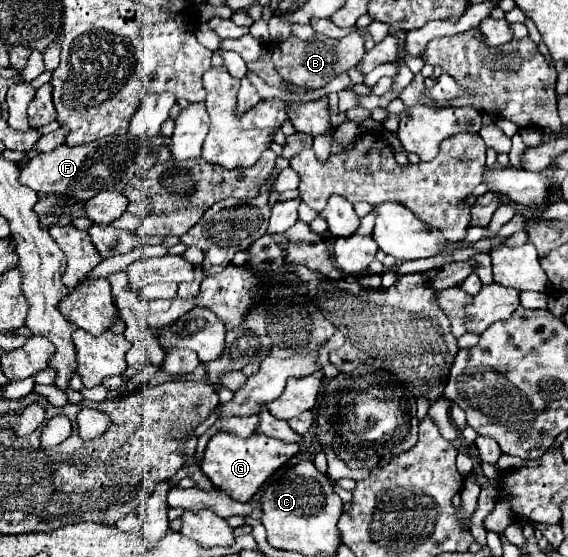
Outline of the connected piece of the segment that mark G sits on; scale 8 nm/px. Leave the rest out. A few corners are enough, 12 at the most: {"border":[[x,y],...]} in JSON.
{"border":[[218,432],[200,468],[238,502],[298,452],[264,434]]}

